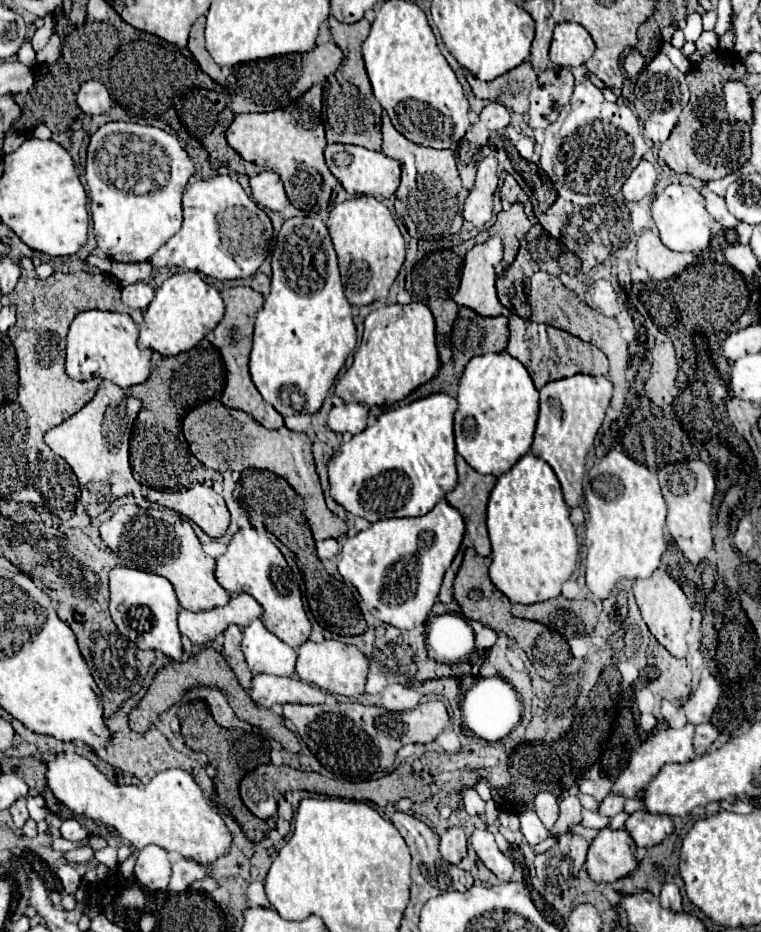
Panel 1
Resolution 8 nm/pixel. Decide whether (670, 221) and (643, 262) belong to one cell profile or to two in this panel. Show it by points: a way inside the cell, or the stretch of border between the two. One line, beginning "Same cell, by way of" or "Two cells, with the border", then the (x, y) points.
Two cells, with the border (660, 236), (660, 240), (662, 240), (662, 242), (668, 248), (670, 248), (670, 250), (675, 250), (676, 252), (690, 253), (697, 257)

